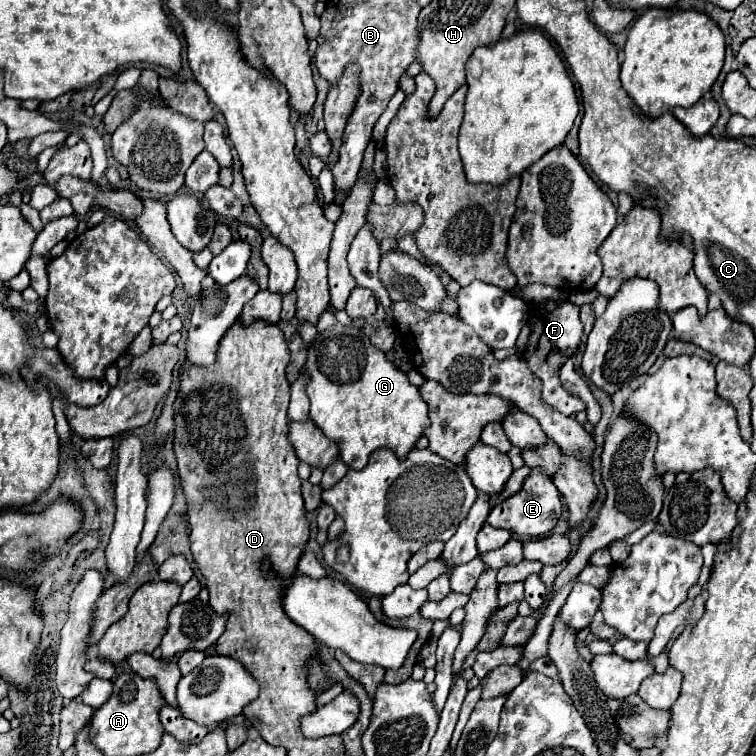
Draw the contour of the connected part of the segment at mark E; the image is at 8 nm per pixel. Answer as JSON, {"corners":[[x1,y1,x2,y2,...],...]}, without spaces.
{"corners":[[532,470,532,474,528,476,528,480,524,482,518,494,494,504,494,508,488,514,488,524,504,530,526,530,528,538,538,538,548,534,556,526,560,514,562,514,562,502,556,486,546,474]]}

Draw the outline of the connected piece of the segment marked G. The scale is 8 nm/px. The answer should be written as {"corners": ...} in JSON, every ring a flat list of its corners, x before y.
{"corners":[[336,324,318,332,314,342,308,344,308,358,300,370,306,378,306,394,310,398,310,418,314,424,338,444,344,464,352,470,366,466,368,456,378,448,390,448,398,458,404,458,412,448,416,438,422,436,424,426,428,426,428,406,420,398,416,386,408,382,408,376,386,360,386,354,372,346,370,338,358,324]]}

